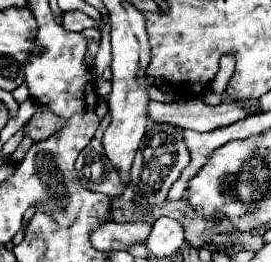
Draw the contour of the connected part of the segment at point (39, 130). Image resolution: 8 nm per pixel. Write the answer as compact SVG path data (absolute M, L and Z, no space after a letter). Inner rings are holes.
M43 108L39 110L27 124L27 136L33 138L33 142L41 142L41 140L47 140L49 136L57 134L63 126L63 118L59 118L57 114L53 114L49 108Z

